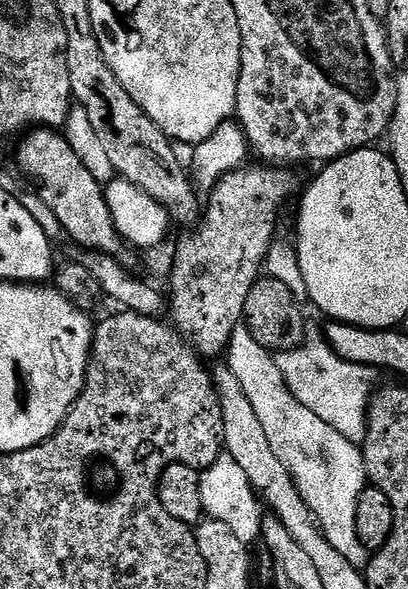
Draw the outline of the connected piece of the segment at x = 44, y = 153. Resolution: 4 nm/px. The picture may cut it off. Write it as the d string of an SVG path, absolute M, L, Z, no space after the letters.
M73 111L64 129L68 141L62 135L61 131L39 126L27 131L17 141L18 168L24 175L30 176L31 182L38 187L39 196L23 195L21 202L24 210L28 210L40 226L44 226L44 234L48 234L51 242L58 242L63 228L79 244L79 249L121 257L124 241L112 222L112 210L108 210L104 191L104 184L116 174L112 162L104 146L99 144L85 112Z

